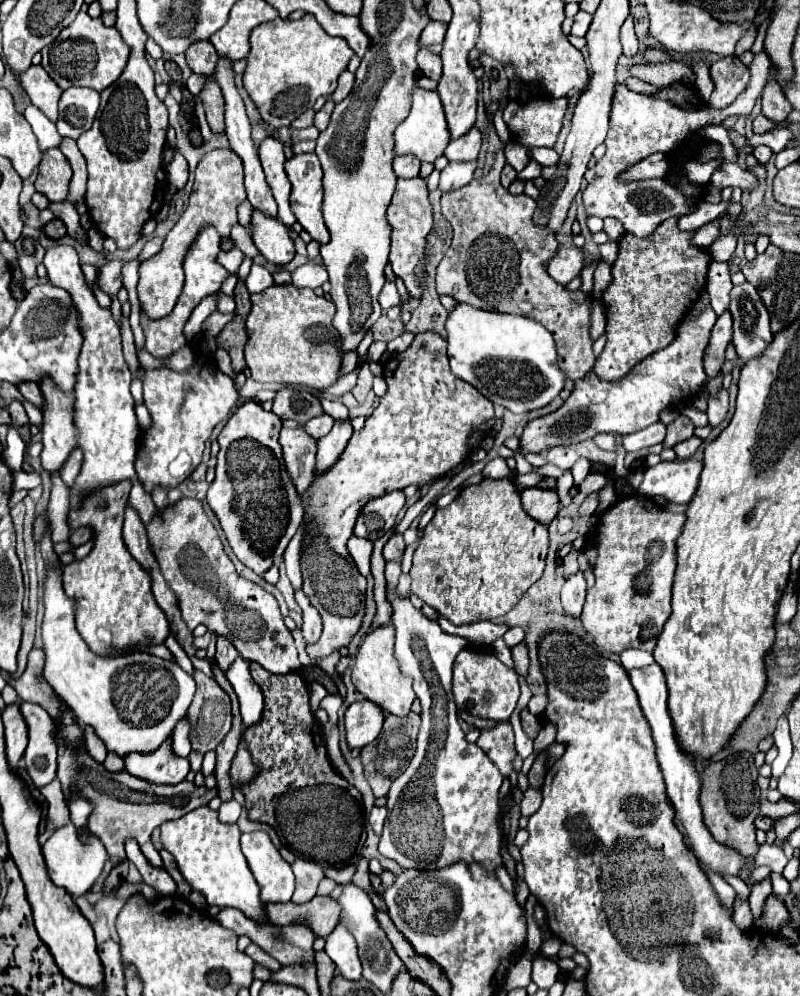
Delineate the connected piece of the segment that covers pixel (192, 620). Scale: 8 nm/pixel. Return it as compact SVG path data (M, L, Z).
M182 498L166 510L156 512L146 530L152 552L166 582L178 596L182 618L190 630L204 624L216 636L228 638L244 660L258 662L272 674L286 674L288 670L302 668L292 632L284 624L276 598L258 584L236 574L200 500Z

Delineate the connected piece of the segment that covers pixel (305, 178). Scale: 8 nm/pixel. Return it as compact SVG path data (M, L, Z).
M294 154L284 162L284 170L292 184L290 206L302 228L320 244L330 240L322 218L322 168L318 156Z

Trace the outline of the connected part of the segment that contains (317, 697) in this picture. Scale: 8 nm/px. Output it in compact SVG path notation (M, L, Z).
M314 682L314 684L310 686L310 710L312 710L312 712L316 712L316 708L318 708L318 704L320 704L320 700L322 700L324 696L326 696L324 686L318 684L318 682Z

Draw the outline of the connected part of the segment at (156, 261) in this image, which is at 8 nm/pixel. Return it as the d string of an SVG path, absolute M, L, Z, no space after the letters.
M212 150L208 152L198 168L196 168L196 182L194 190L190 194L190 206L184 210L176 226L168 232L162 250L152 256L150 260L140 264L140 280L138 280L138 304L142 314L146 314L150 320L158 320L172 312L184 284L184 272L182 272L182 260L188 252L188 246L196 238L198 230L206 224L212 224L220 236L230 236L230 228L238 222L236 206L246 200L244 190L244 172L242 172L242 160L232 150Z

